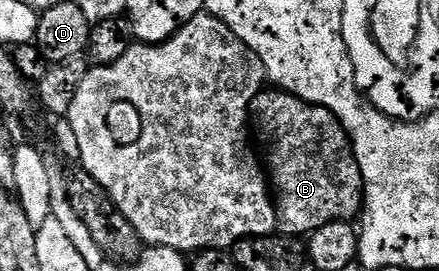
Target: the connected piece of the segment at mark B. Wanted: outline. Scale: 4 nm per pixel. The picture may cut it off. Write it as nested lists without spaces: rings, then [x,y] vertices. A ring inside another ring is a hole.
[[[265,88],[255,96],[249,106],[252,129],[258,147],[269,150],[267,174],[271,179],[271,190],[277,208],[277,230],[285,236],[308,236],[323,224],[347,222],[356,219],[365,201],[363,172],[353,154],[353,141],[341,126],[341,121],[327,108],[305,102],[280,88]]]

